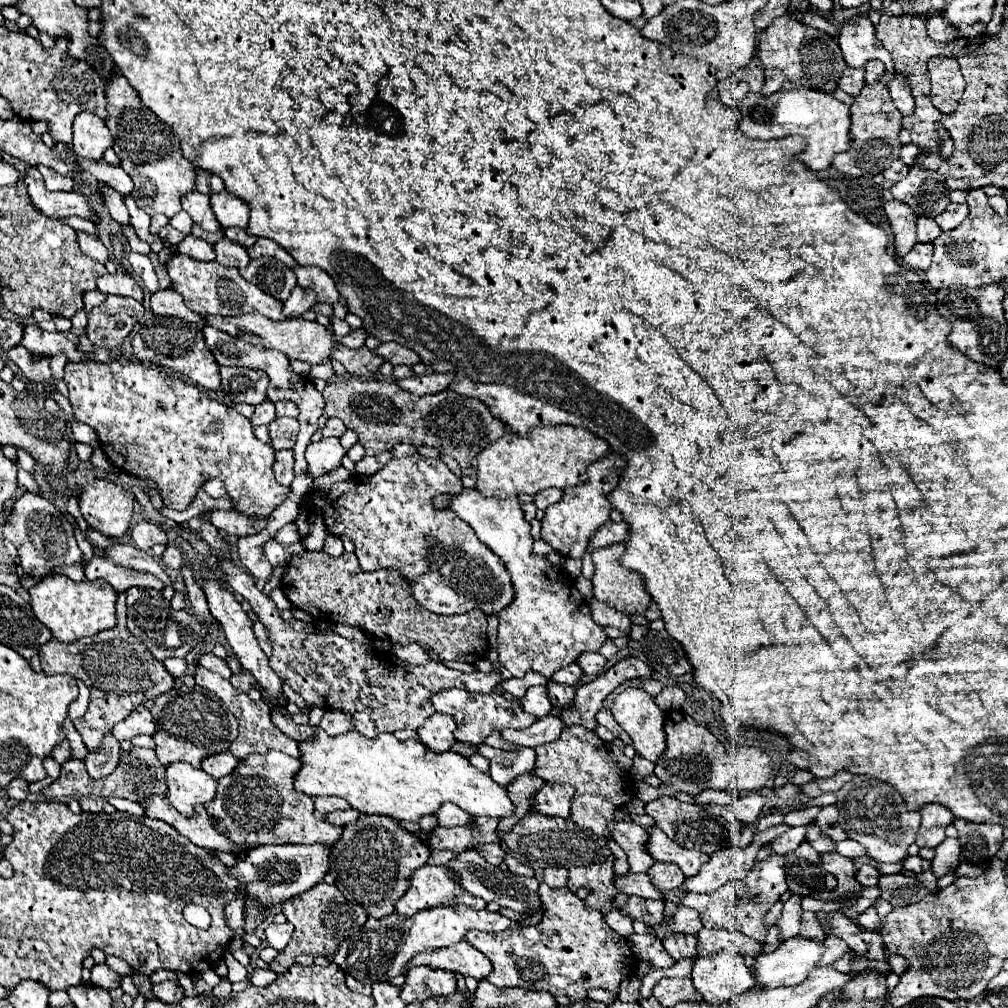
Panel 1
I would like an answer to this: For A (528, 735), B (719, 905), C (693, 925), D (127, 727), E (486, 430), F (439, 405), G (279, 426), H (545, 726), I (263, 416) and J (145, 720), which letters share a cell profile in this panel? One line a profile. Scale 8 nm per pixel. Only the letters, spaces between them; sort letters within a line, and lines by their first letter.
A H
B
C
D J
E F
G
I

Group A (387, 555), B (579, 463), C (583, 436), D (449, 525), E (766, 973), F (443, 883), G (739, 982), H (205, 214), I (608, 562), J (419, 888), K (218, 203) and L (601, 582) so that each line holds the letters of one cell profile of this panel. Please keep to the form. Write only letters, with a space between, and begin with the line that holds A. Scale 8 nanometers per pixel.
A D
B C
E
F J
G
H
I L
K

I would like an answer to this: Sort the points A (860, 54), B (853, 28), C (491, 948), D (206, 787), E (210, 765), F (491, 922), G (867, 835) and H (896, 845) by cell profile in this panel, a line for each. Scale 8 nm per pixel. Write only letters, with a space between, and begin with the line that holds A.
A B
C
D
E
F
G H

